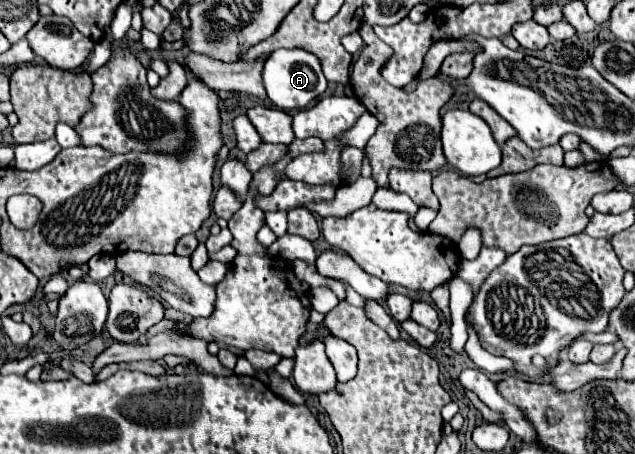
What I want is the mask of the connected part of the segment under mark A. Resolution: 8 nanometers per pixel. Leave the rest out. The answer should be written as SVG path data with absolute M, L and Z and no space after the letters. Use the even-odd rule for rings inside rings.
M282 48L276 50L268 56L264 62L264 88L268 92L268 98L282 110L298 110L306 108L310 102L320 98L326 92L326 78L320 66L318 56L306 50L296 50L296 48Z

